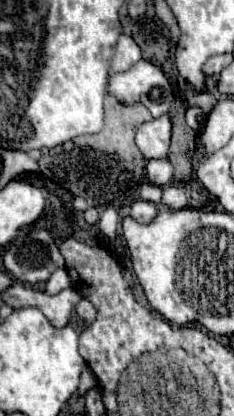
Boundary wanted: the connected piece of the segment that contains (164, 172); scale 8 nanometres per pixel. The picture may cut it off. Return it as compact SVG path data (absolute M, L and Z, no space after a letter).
M149 160L147 162L147 180L155 186L165 186L173 180L173 166L169 160Z

